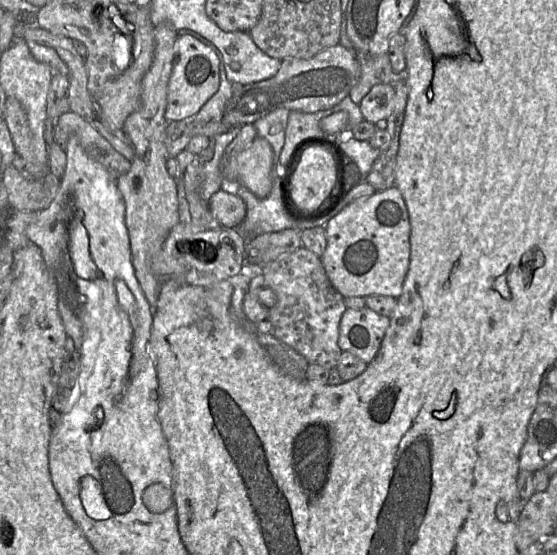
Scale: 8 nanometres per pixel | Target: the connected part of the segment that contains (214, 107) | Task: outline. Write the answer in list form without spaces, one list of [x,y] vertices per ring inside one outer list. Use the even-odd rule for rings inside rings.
[[[181,29],[178,31],[179,34],[186,32],[191,33],[190,36],[197,38],[216,53],[220,69],[220,86],[218,91],[202,106],[199,112],[193,117],[192,122],[207,123],[209,121],[221,121],[225,106],[232,97],[232,83],[227,78],[224,58],[219,49],[199,33],[189,29]]]

